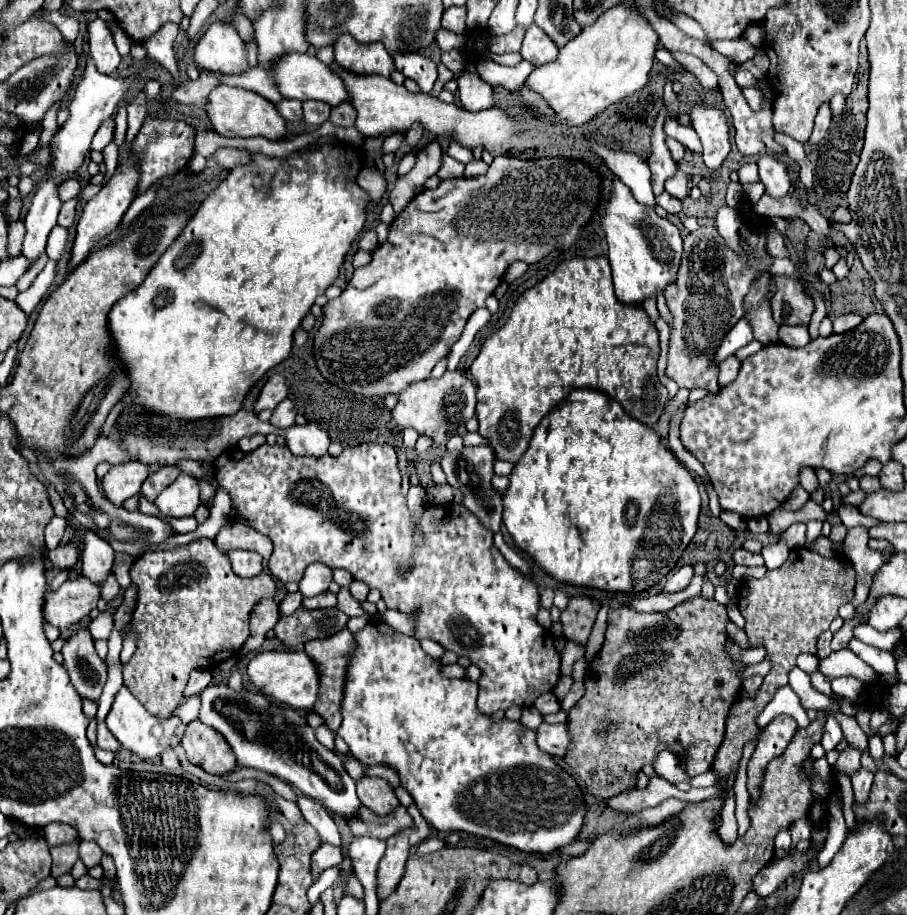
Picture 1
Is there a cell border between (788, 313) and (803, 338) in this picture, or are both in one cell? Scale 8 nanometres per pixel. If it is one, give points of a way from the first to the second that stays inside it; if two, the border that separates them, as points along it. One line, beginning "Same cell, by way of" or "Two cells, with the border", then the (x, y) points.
Two cells, with the border (779, 327), (782, 327), (783, 325), (808, 325)

